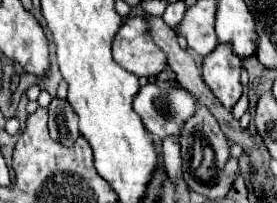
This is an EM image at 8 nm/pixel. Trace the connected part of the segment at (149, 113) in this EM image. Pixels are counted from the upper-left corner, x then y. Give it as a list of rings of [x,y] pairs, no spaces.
[[[148,83],[138,91],[134,111],[154,137],[164,139],[166,135],[174,135],[178,139],[182,123],[194,113],[194,101],[184,89],[166,93],[162,85]]]

